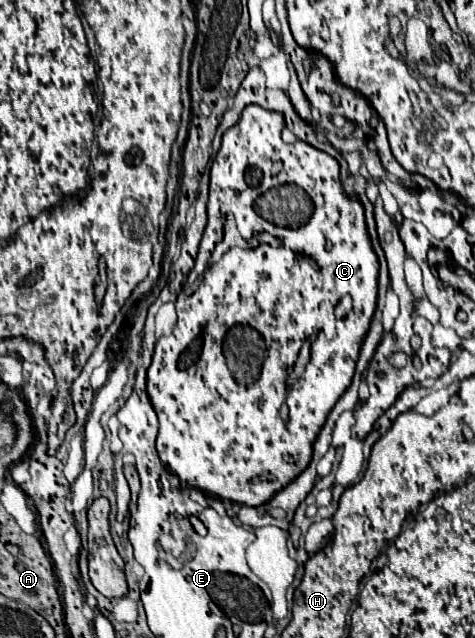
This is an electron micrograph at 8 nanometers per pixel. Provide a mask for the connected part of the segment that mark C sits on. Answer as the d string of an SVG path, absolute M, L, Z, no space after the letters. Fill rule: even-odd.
M250 104L244 108L240 122L224 132L222 146L210 170L208 226L196 266L188 274L176 300L178 322L170 334L156 340L148 368L148 394L160 420L156 448L162 464L190 488L248 506L272 500L272 496L284 488L282 484L292 482L310 464L314 438L352 382L360 340L364 340L364 332L370 328L378 298L380 262L370 242L362 202L344 192L336 158L304 140L286 144L282 140L284 126L286 122L280 112ZM286 182L302 186L314 202L310 222L298 230L280 228L254 212L254 200L260 196L258 190ZM226 214L234 216L248 248L232 248L220 260L212 262L212 250L224 236ZM348 298L350 306L346 306L346 314L338 314L338 308L342 308ZM234 324L252 324L266 340L262 374L252 386L238 384L222 356L222 340ZM304 346L308 346L310 352L306 368L290 382L290 374L294 374Z

